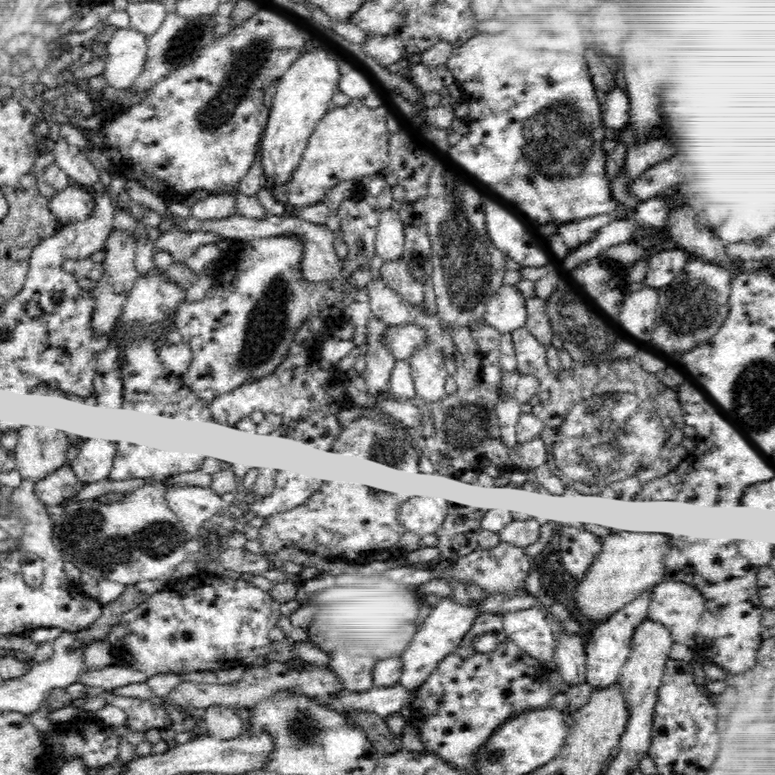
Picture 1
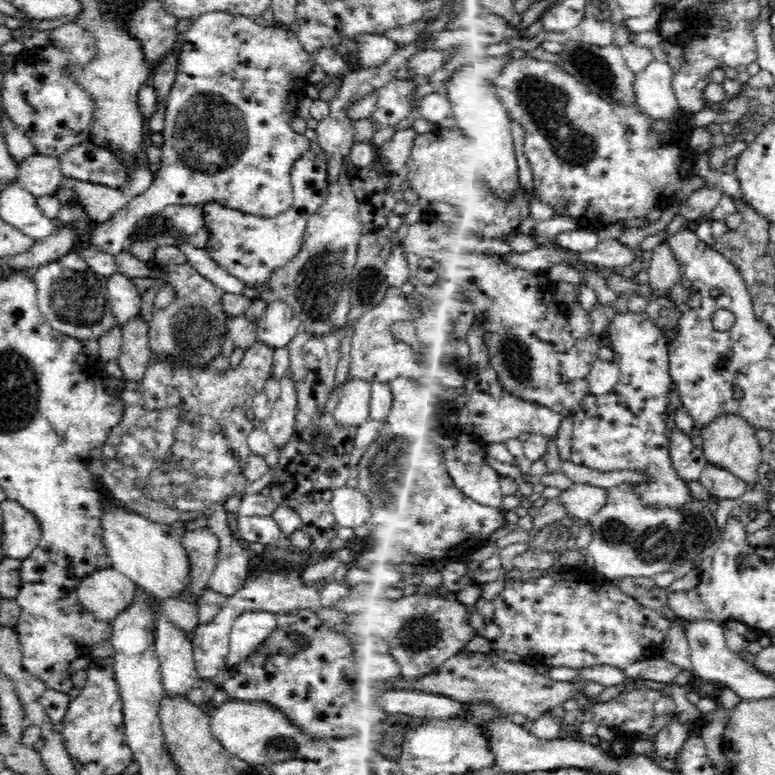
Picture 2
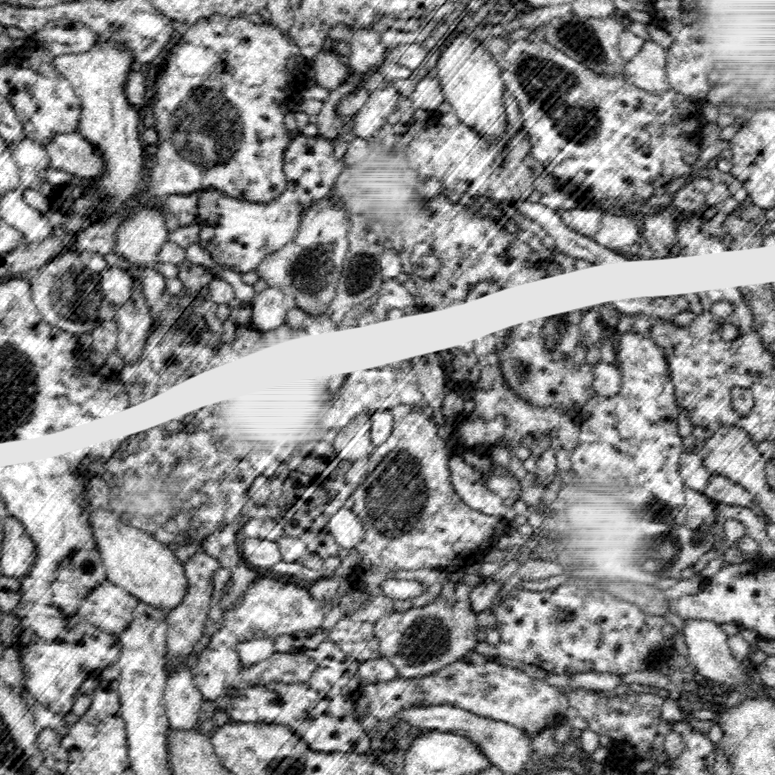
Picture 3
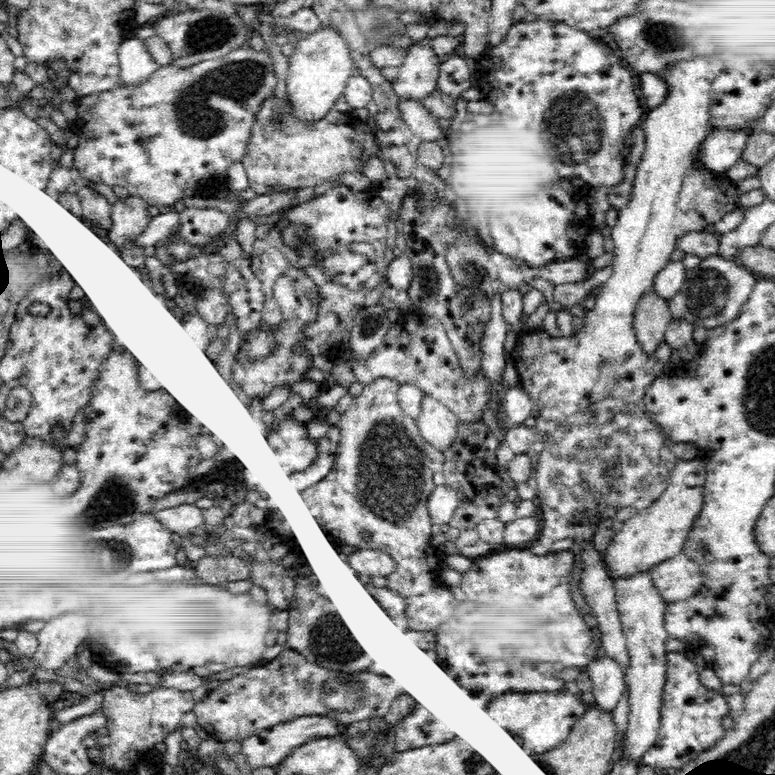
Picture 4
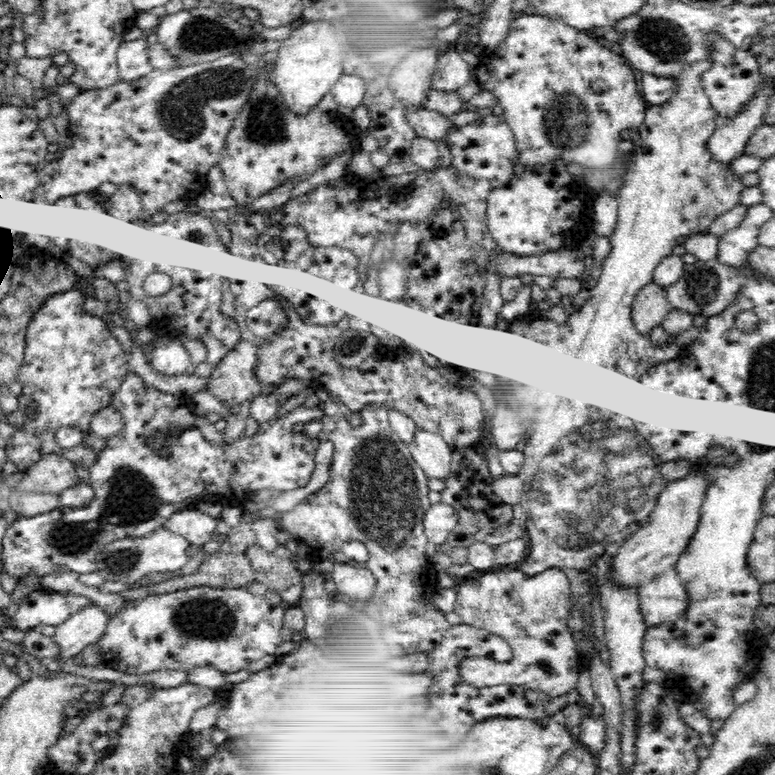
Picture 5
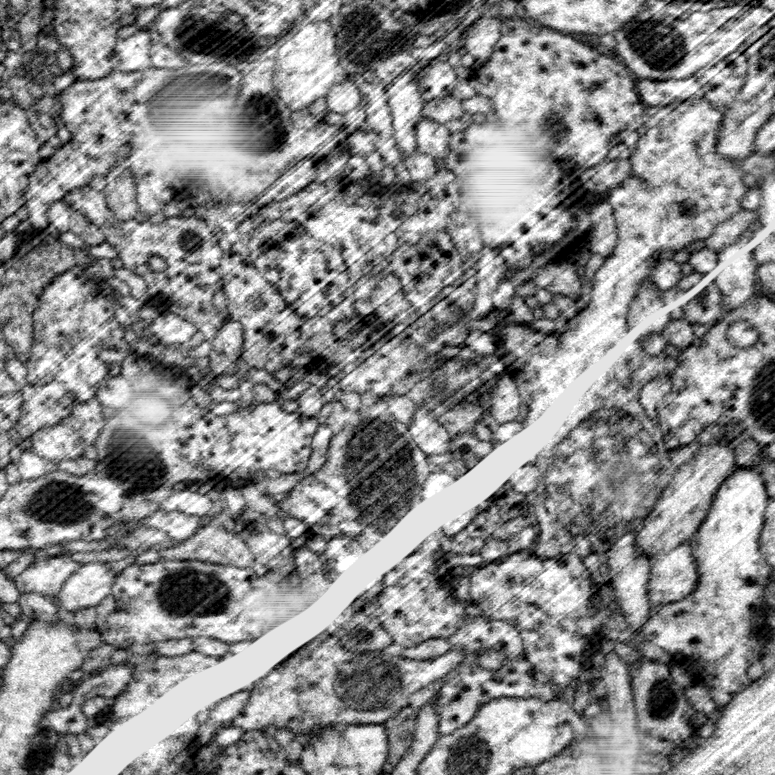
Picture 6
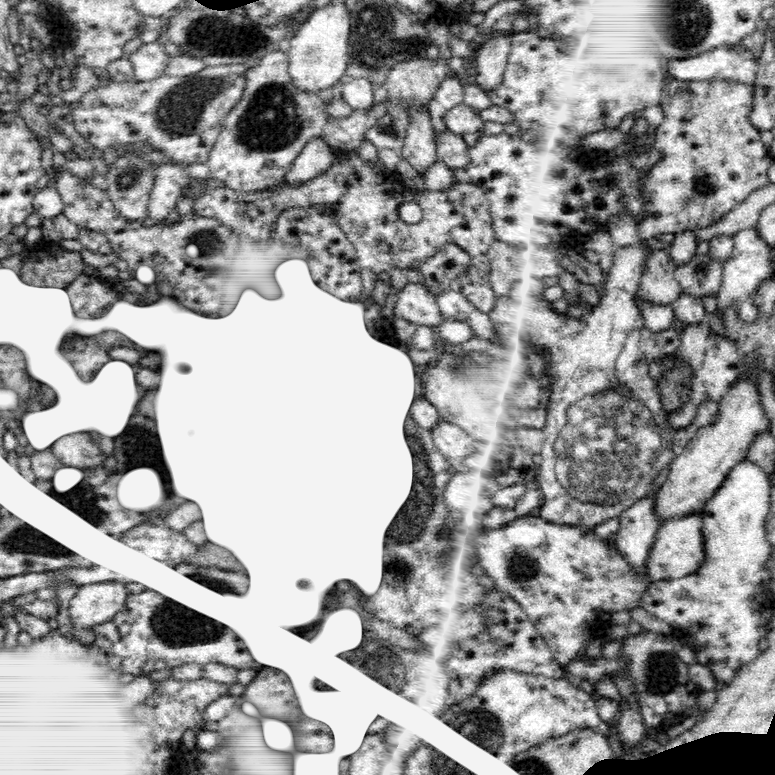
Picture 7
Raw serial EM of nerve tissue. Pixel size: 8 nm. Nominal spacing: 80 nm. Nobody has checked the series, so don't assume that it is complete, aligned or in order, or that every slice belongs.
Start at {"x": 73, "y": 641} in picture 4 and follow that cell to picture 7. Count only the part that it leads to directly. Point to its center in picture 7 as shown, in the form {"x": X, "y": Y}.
{"x": 94, "y": 605}

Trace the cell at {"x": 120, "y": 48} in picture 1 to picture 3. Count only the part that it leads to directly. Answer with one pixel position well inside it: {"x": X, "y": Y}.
{"x": 646, "y": 71}

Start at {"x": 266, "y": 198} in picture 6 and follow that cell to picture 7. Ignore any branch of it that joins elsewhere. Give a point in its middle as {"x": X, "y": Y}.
{"x": 317, "y": 156}

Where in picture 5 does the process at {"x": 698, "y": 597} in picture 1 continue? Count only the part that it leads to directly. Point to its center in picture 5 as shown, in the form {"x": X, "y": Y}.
{"x": 663, "y": 601}

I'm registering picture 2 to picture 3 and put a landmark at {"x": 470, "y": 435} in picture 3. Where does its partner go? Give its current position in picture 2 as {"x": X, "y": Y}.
{"x": 465, "y": 422}

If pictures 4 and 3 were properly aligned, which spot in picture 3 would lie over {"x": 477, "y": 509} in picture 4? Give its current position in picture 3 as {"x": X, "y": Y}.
{"x": 304, "y": 530}

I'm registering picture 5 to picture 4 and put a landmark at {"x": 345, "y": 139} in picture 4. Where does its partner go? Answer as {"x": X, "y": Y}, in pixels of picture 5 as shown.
{"x": 331, "y": 143}

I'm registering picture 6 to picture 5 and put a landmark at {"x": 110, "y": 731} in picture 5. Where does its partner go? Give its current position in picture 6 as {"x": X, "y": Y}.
{"x": 105, "y": 700}

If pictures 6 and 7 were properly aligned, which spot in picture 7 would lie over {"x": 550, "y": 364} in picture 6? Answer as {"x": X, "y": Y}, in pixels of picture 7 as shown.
{"x": 567, "y": 348}

